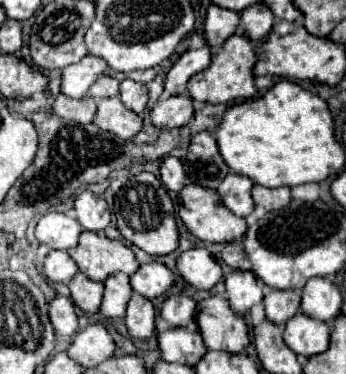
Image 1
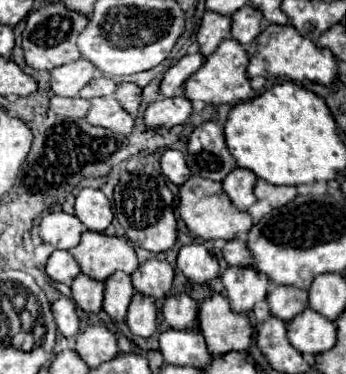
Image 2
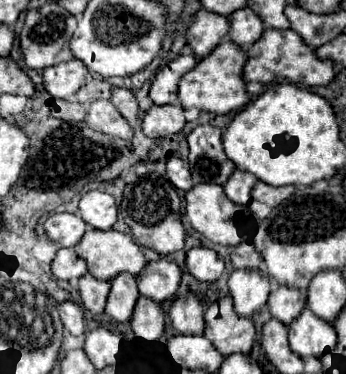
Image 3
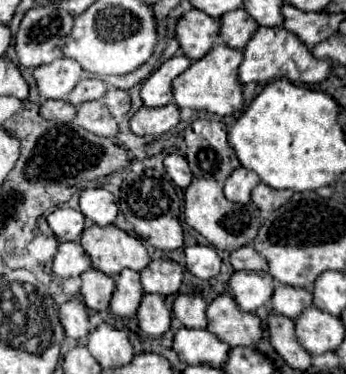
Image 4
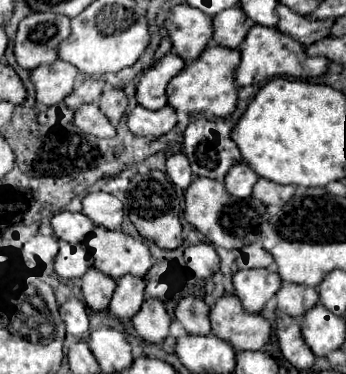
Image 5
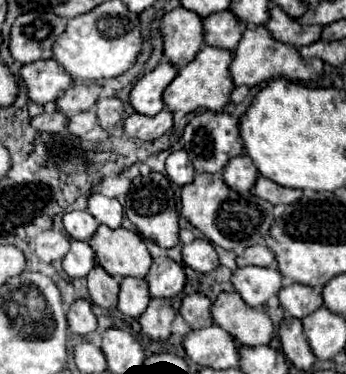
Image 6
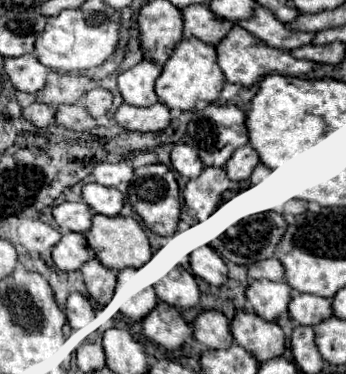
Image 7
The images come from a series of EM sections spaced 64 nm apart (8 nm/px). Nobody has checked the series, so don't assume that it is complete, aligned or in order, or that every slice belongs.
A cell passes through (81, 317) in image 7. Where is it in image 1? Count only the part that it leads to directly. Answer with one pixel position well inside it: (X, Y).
(62, 309)

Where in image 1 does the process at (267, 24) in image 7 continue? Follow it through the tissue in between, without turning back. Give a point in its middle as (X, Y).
(322, 13)

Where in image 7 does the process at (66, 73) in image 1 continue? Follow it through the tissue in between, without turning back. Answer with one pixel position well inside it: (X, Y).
(25, 73)

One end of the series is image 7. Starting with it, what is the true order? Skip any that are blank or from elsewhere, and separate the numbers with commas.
7, 6, 5, 4, 3, 2, 1

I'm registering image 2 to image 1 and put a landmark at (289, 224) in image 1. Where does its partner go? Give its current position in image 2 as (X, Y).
(294, 221)

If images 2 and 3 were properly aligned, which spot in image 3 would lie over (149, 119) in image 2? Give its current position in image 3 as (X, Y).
(151, 125)

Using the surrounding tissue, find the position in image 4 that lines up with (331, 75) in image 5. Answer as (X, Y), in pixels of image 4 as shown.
(330, 79)

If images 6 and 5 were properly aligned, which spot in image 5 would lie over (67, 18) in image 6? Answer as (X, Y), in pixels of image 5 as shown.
(66, 19)

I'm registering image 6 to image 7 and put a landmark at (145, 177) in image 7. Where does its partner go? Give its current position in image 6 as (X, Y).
(144, 186)

